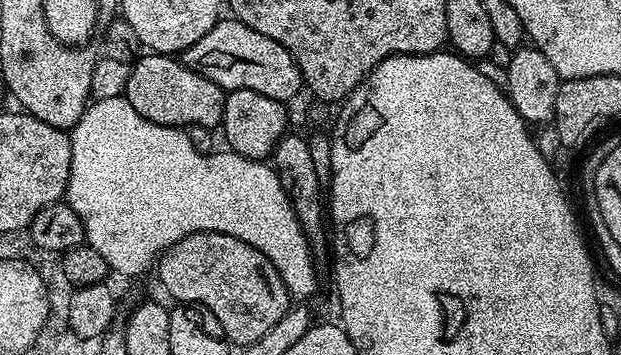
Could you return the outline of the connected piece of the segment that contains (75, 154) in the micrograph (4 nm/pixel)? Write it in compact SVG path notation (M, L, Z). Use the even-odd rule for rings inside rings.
M125 95L95 99L74 125L69 138L72 166L64 200L80 216L80 222L84 222L85 243L108 262L111 273L129 278L142 276L176 242L197 232L219 232L256 246L276 266L295 301L306 302L317 290L316 257L310 251L310 242L292 210L288 194L269 163L249 160L229 150L201 156L196 146L192 146L189 131L148 122L132 110Z

